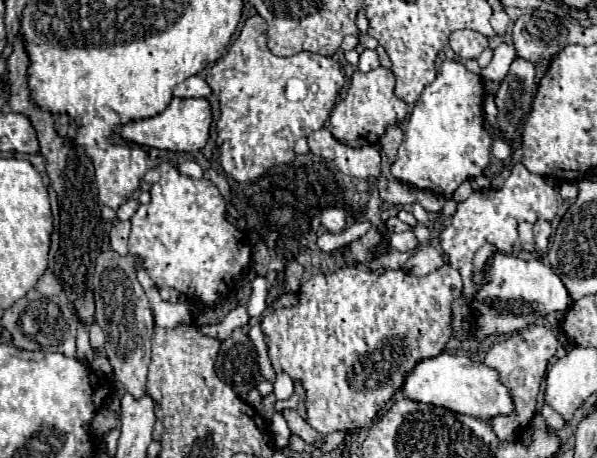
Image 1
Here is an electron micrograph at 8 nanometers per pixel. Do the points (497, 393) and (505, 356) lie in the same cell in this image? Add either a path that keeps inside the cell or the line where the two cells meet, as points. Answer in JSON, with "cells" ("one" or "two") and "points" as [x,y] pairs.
{"cells":"two","points":[[483,362],[485,366],[497,371],[501,382],[509,389],[509,394],[514,404],[513,414],[501,414],[497,417],[489,418],[487,421]]}

